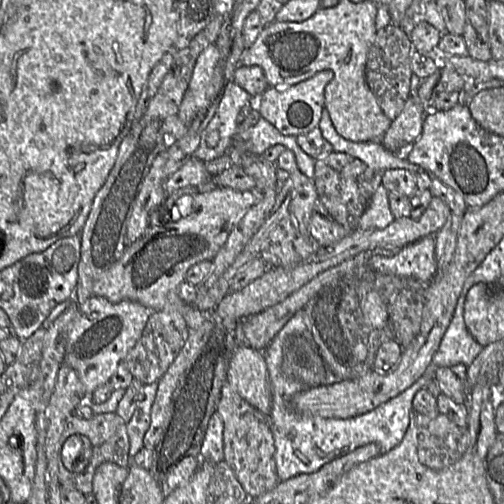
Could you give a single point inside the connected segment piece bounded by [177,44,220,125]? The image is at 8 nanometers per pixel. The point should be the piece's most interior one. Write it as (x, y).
(198, 97)

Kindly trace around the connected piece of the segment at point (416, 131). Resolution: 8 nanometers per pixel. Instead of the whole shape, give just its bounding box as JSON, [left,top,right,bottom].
[379,93,427,152]

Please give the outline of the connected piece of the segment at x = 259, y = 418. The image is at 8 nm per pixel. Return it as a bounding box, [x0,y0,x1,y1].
[216,383,279,499]

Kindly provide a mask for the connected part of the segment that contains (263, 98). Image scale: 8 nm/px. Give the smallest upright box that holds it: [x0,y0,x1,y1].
[254,70,333,136]

